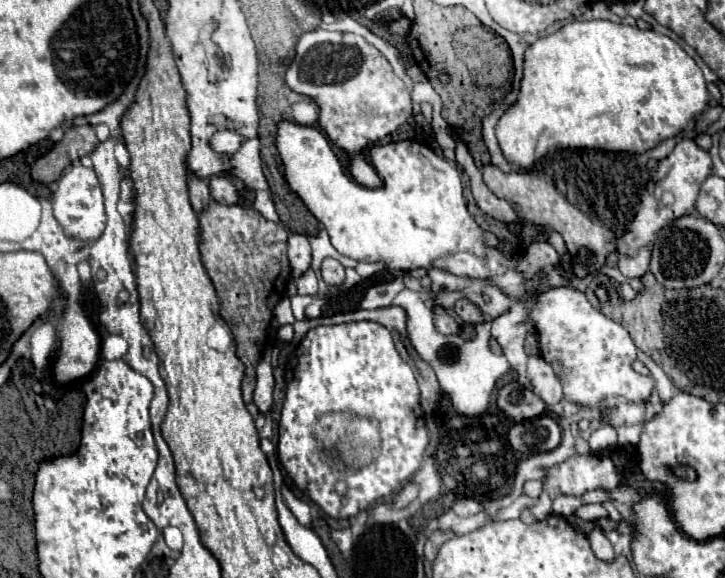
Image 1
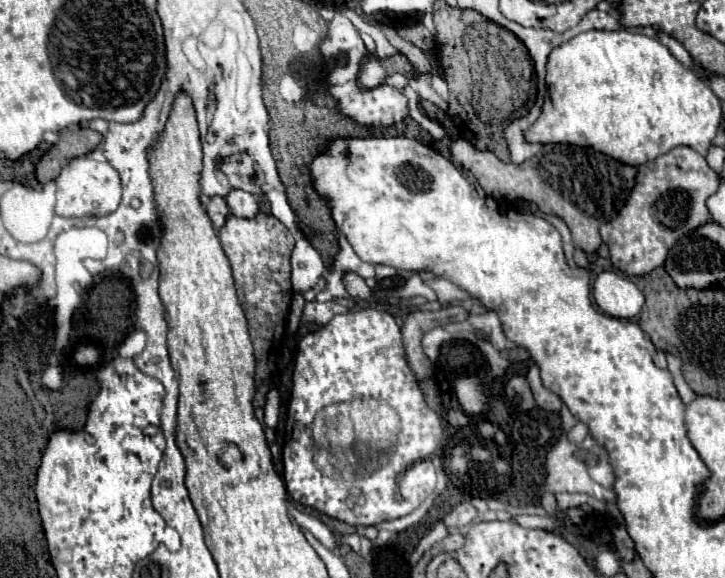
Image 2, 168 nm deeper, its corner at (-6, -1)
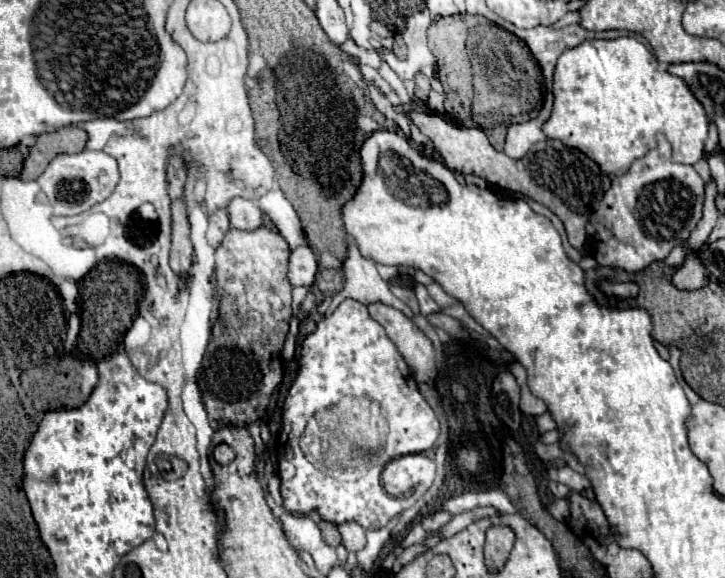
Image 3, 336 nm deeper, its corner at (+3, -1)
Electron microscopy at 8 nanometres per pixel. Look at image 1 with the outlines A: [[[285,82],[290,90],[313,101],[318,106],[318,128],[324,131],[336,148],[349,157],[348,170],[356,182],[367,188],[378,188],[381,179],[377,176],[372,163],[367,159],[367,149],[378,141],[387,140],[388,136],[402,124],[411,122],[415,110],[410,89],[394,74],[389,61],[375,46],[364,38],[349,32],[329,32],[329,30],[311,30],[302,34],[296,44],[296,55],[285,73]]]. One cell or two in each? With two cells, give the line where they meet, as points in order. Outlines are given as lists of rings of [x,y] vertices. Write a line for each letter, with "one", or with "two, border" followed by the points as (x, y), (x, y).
A: one

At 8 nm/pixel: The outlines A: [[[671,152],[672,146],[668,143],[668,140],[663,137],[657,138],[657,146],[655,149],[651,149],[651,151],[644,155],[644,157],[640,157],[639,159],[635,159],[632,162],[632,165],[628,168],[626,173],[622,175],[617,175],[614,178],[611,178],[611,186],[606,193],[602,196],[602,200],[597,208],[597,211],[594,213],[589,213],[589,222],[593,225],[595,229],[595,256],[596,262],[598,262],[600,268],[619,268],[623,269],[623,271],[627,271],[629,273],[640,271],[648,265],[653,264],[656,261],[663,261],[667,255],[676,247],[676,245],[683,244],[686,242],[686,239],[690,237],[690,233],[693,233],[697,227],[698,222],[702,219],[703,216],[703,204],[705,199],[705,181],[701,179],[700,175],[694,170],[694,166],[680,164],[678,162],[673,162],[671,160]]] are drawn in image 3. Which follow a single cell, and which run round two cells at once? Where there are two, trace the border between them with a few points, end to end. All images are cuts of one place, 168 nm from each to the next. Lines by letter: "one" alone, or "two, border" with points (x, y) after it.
A: one

